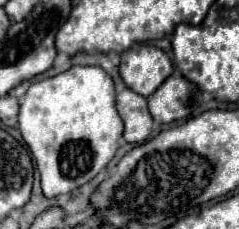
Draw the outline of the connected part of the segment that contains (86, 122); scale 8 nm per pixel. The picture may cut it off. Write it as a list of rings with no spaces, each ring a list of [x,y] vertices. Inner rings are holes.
[[[75,65],[55,77],[33,83],[25,97],[21,99],[19,109],[19,131],[23,141],[29,145],[37,169],[41,173],[41,187],[45,197],[55,197],[61,193],[69,193],[85,183],[89,183],[107,163],[115,157],[119,147],[119,139],[123,135],[123,123],[115,109],[115,85],[109,73],[101,67],[93,65]]]

